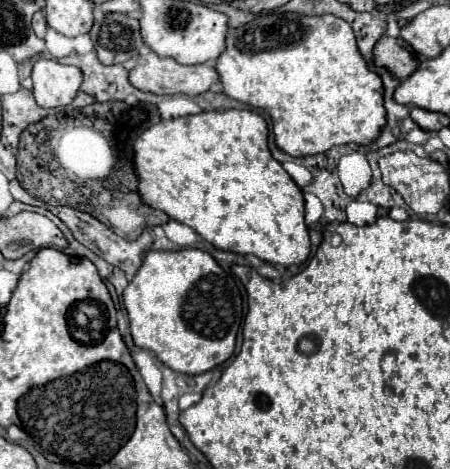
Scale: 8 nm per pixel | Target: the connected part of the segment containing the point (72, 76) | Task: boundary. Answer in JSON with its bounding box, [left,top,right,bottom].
[31,59,83,109]

